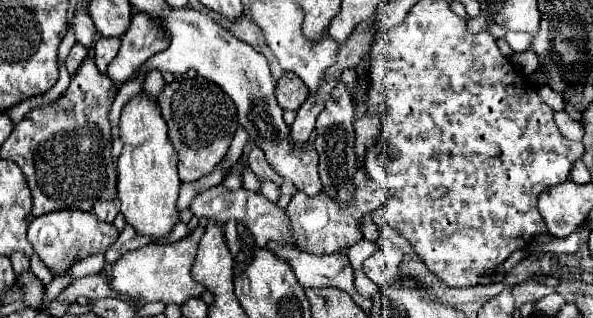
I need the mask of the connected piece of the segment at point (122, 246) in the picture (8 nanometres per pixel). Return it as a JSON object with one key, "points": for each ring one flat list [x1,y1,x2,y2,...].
{"points":[[126,225,126,229,118,235,116,243,106,251,106,263,116,261,120,255,124,255,124,253,128,253,128,251,140,249,140,247,144,247,146,243,150,243,148,237,144,237,144,235,138,235,138,237,136,237,136,231,134,231,130,225]]}

